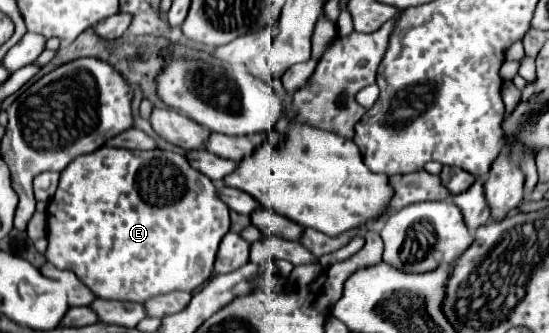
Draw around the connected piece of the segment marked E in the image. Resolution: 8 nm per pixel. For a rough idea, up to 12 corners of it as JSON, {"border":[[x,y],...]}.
{"border":[[184,155],[62,171],[48,263],[96,297],[192,293],[230,209]]}

